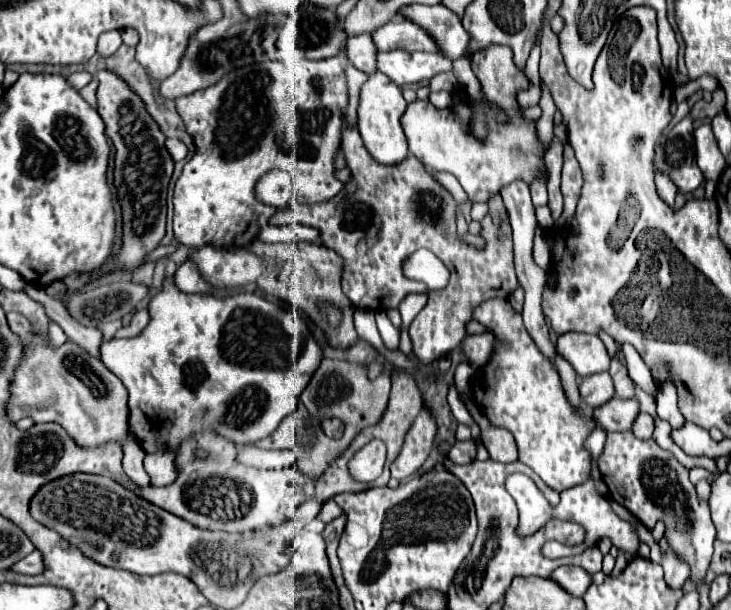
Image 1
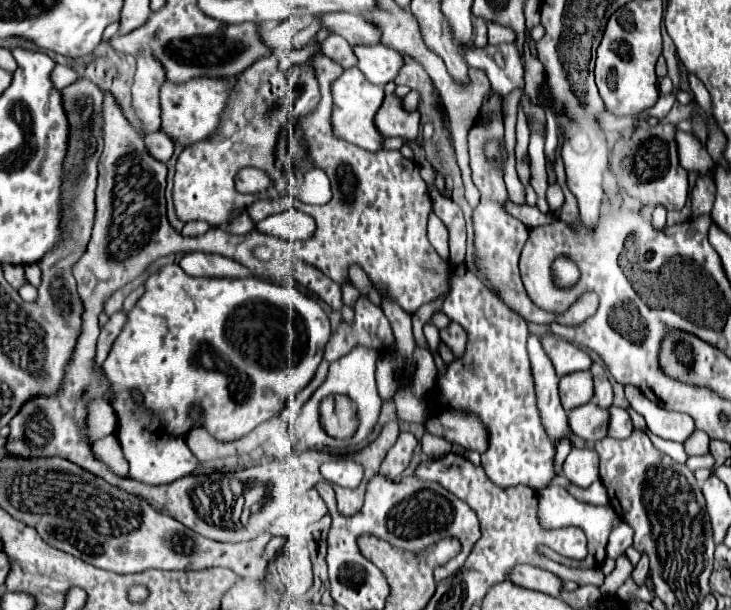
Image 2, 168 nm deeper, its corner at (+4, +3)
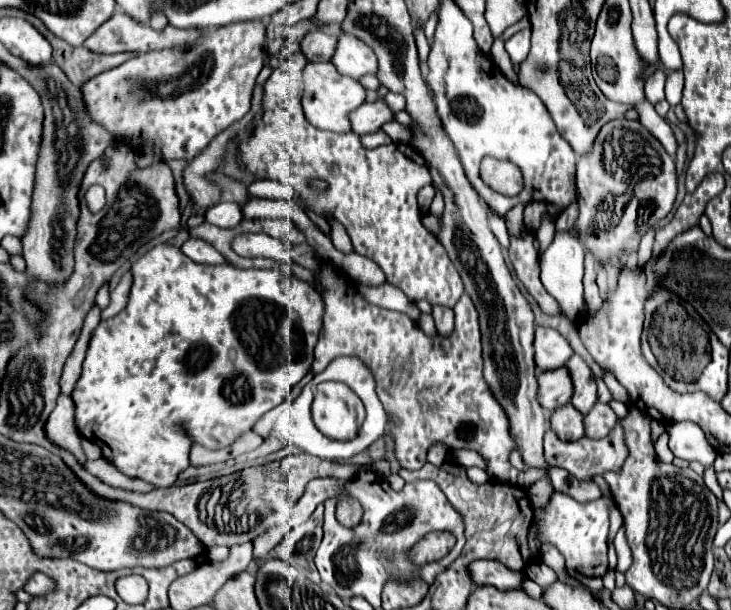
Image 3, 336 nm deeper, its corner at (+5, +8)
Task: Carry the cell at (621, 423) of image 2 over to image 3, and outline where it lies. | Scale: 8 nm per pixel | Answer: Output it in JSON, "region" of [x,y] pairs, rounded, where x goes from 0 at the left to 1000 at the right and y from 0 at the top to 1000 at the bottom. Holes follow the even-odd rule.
{"region":[[[817,657],[814,667],[800,680],[800,713],[811,720],[825,720],[828,713],[833,713],[839,697],[844,697],[844,690],[844,677],[833,664]]]}

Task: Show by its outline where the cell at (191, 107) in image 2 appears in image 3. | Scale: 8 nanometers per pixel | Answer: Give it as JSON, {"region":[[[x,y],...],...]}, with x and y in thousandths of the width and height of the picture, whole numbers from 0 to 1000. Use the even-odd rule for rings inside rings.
{"region":[[[332,34],[283,51],[261,84],[193,87],[122,130],[111,146],[124,192],[182,244],[201,231],[220,241],[223,264],[261,264],[286,231],[343,179],[343,159],[365,90],[365,41]]]}

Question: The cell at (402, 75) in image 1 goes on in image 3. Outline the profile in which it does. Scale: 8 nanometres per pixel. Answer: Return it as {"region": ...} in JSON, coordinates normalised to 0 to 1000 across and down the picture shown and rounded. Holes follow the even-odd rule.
{"region":[[[477,54],[464,57],[464,74],[453,100],[458,103],[464,120],[486,130],[502,120],[516,120],[518,113],[516,90],[510,87],[510,80],[505,80],[505,74],[488,67],[488,61],[480,61]]]}

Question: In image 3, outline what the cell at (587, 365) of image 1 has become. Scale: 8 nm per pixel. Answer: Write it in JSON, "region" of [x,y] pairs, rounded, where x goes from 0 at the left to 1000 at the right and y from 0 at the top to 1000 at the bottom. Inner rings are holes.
{"region":[[[735,536],[732,539],[732,595],[737,605],[751,608],[770,602],[773,592],[778,592],[778,582],[784,582],[784,569],[778,559],[765,549],[759,539]]]}

